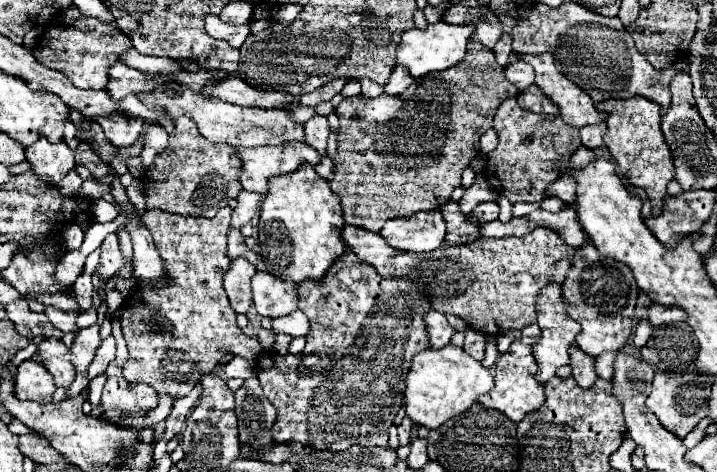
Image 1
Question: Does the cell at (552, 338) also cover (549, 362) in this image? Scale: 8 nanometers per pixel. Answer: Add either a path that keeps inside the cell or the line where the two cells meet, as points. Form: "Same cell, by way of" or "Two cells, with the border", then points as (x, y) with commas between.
Same cell, by way of (546, 350)

